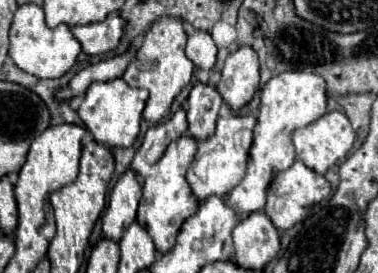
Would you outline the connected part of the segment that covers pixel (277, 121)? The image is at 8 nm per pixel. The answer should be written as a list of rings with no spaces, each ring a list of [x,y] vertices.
[[[283,72],[273,76],[261,90],[261,104],[257,124],[253,128],[253,146],[249,152],[249,164],[245,178],[227,194],[225,204],[235,210],[237,218],[247,218],[253,212],[261,212],[265,206],[267,186],[275,172],[289,168],[295,162],[295,150],[291,144],[291,132],[305,128],[307,124],[321,118],[327,110],[325,80],[317,74],[305,72]]]

